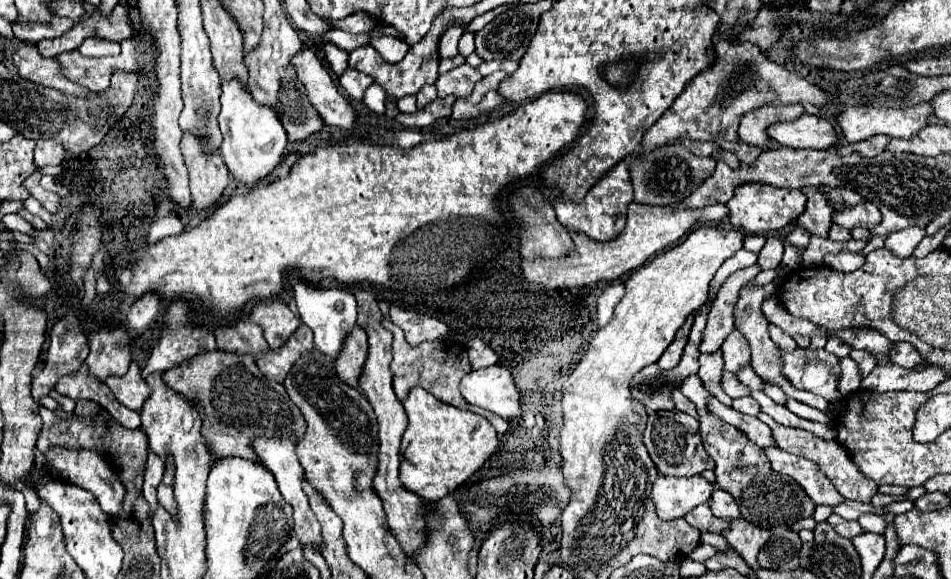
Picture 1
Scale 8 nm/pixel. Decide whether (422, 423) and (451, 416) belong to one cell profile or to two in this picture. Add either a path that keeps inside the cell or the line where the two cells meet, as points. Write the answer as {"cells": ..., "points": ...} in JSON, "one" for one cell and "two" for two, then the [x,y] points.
{"cells":"one","points":[[447,415]]}

